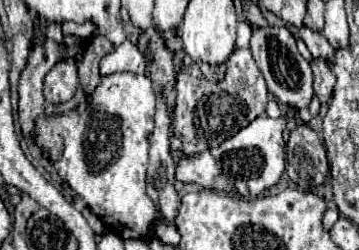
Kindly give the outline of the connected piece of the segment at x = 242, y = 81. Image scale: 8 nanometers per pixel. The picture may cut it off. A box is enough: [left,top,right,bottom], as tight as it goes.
[170,48,266,154]

